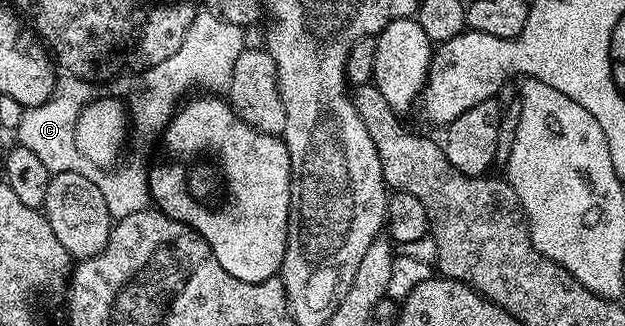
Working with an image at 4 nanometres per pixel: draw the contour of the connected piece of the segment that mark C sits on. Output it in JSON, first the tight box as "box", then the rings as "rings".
{"box":[16,76,92,173],"rings":[[[61,76],[53,85],[51,96],[46,102],[37,106],[26,107],[17,124],[16,141],[33,152],[46,164],[50,173],[61,173],[70,167],[67,153],[74,151],[75,126],[83,107],[91,102],[92,83],[72,76]]]}

